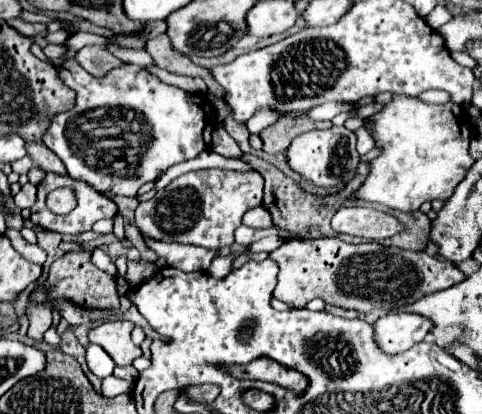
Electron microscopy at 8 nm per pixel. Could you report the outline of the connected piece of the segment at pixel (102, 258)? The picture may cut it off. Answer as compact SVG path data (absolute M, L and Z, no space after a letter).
M94 248L94 250L92 250L92 262L98 264L98 268L104 268L104 270L110 272L112 276L116 276L116 266L114 266L112 258L110 258L106 252L102 252L100 248Z

